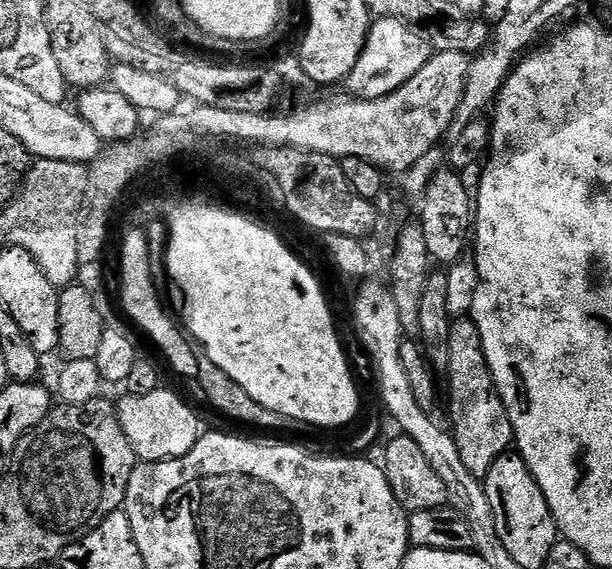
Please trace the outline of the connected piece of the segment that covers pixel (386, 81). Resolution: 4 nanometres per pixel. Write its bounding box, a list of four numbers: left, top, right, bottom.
[346,18,430,102]

